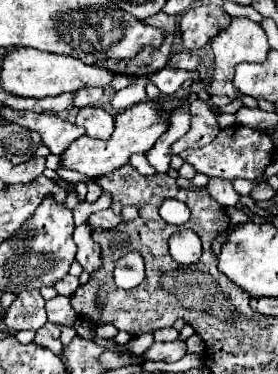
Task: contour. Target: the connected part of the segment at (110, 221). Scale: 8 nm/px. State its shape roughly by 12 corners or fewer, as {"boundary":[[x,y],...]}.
{"boundary":[[108,208],[90,215],[91,228],[112,229],[122,221]]}

